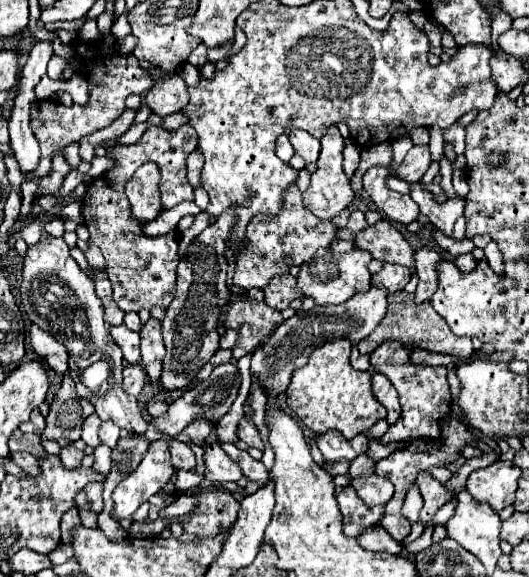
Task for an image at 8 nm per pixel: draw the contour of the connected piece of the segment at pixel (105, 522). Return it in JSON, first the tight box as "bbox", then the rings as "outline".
{"bbox":[99,500,127,542],"outline":[[[105,500],[105,510],[99,514],[99,528],[103,530],[103,534],[111,540],[111,542],[119,542],[119,540],[123,540],[127,534],[125,534],[125,530],[115,522],[115,520],[111,520],[109,518],[109,512],[113,510],[113,502],[111,500]]]}

